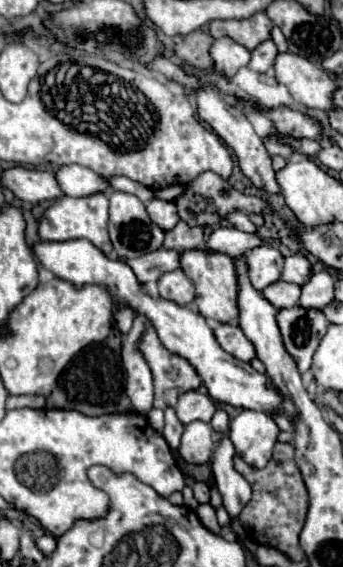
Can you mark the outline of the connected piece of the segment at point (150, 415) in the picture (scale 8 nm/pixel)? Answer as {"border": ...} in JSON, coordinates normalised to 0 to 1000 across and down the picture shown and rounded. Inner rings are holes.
{"border":[[[443,720],[426,728],[426,739],[431,739],[437,753],[449,753],[449,760],[461,760],[461,767],[472,767],[472,746],[478,746],[478,727],[466,723]]]}

